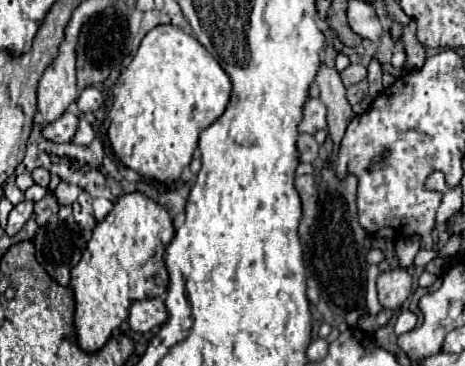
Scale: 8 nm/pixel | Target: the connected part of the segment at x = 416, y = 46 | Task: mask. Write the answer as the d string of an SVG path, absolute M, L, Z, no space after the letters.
M410 21L410 23L404 27L402 41L404 41L406 55L408 55L408 61L406 61L406 71L410 71L410 73L420 71L428 55L426 55L424 45L416 39L416 23L414 23L414 21Z

